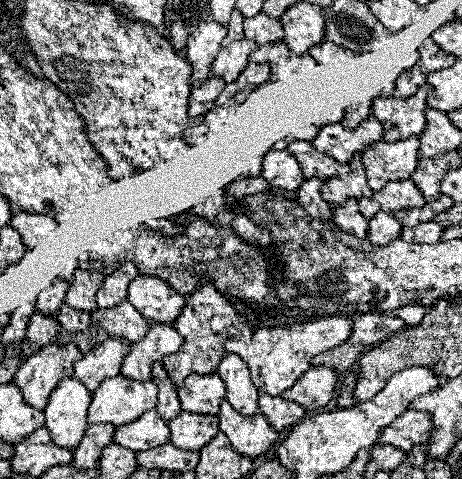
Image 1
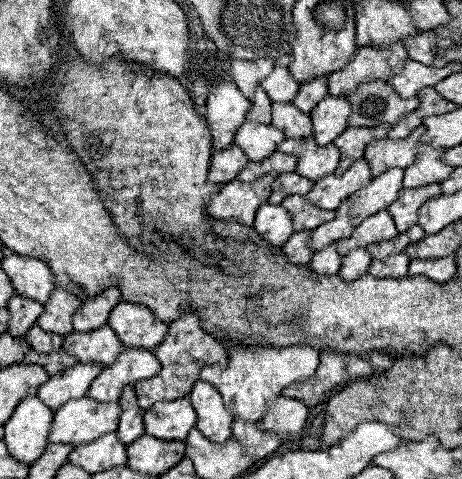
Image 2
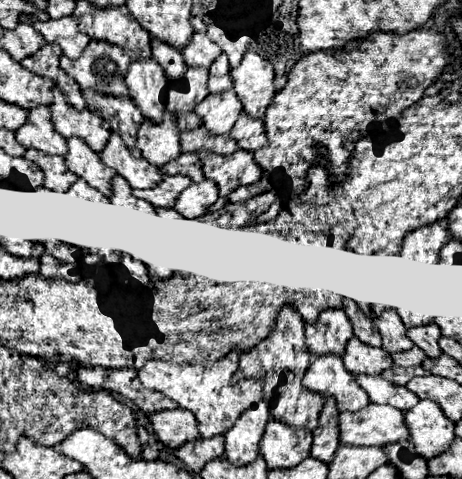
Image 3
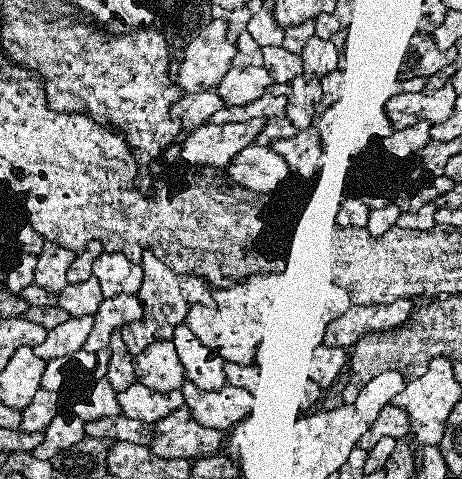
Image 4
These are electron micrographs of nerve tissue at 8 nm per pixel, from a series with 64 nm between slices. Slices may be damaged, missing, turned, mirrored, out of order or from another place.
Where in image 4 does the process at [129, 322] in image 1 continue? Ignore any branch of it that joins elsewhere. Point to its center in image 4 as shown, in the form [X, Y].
[85, 299]

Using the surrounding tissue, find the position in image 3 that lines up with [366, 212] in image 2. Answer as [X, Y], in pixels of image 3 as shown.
[101, 186]

